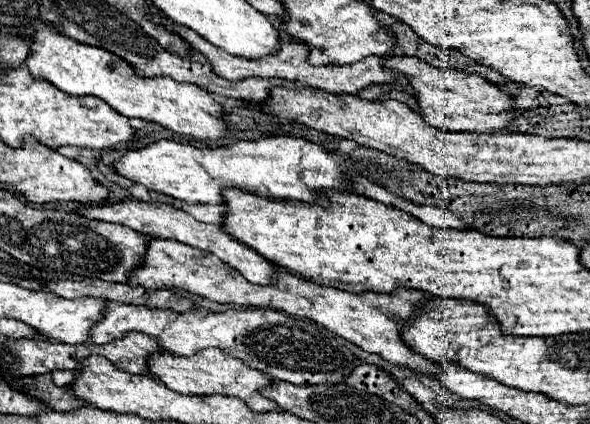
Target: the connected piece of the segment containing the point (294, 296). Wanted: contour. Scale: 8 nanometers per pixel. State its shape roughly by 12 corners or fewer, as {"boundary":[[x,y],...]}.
{"boundary":[[153,239],[127,285],[311,319],[427,375],[399,335],[423,291],[351,295],[277,273],[253,285],[211,253]]}

